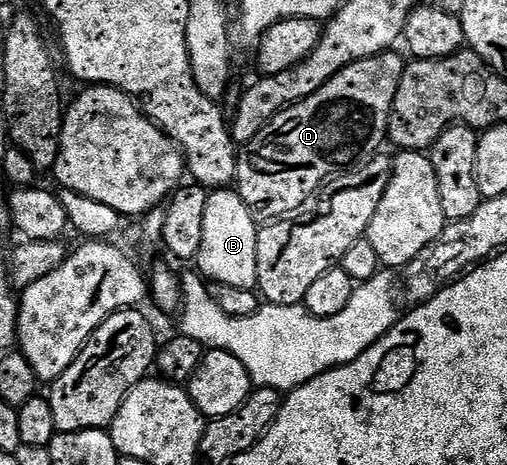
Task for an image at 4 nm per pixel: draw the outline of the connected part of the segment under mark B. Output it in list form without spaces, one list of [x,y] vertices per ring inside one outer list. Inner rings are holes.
[[[224,187],[208,192],[205,203],[205,223],[201,234],[201,251],[197,258],[198,272],[211,283],[255,289],[259,284],[257,279],[259,231],[257,218],[249,211],[249,207],[245,207],[238,191],[231,187]]]

